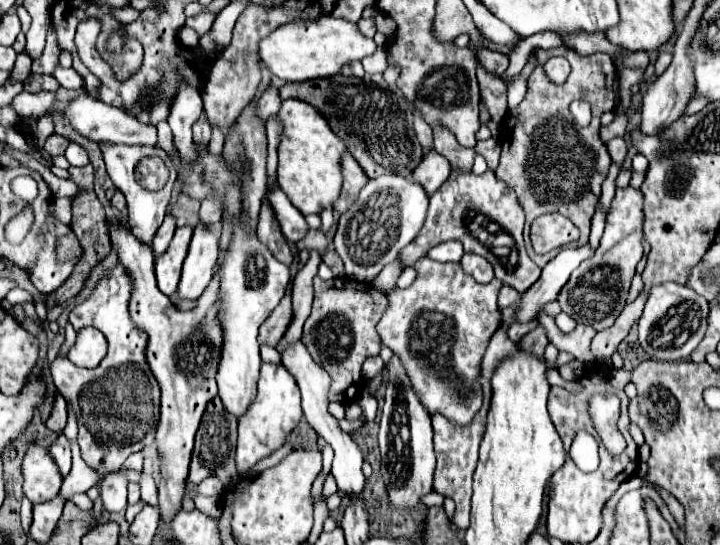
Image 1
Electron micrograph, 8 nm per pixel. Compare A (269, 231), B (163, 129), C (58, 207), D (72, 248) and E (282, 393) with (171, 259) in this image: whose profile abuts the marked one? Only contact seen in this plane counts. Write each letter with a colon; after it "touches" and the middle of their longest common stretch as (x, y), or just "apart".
A: apart
B: apart
C: apart
D: apart
E: apart

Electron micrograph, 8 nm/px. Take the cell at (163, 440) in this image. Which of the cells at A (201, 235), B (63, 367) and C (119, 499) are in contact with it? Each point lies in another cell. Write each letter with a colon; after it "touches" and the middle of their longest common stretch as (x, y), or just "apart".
A: touches (206, 286)
B: touches (145, 347)
C: apart

